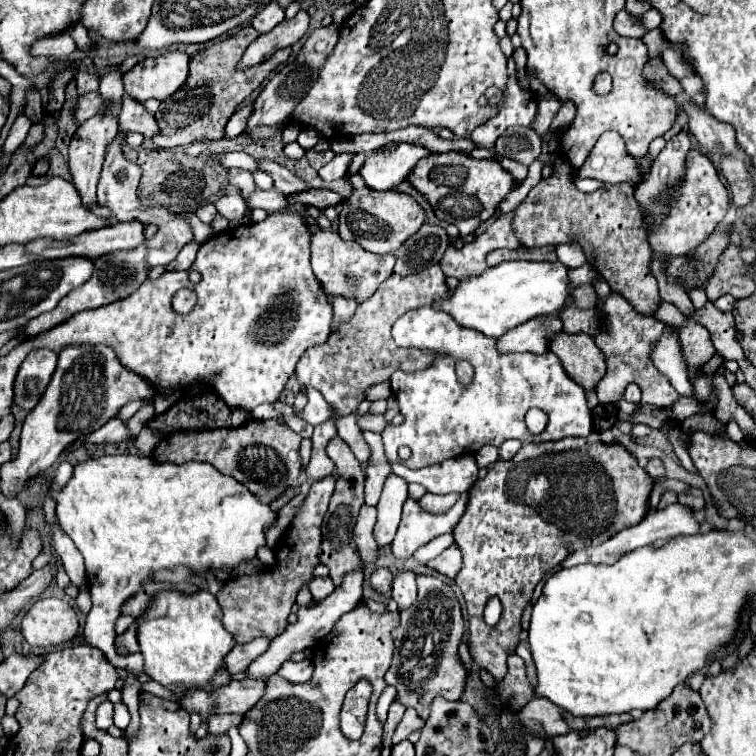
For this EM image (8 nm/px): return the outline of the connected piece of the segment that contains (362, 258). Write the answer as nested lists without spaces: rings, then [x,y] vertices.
[[[320,230],[312,236],[312,270],[330,296],[354,296],[358,302],[364,302],[392,274],[394,256],[372,254],[356,242],[344,242],[338,232]]]

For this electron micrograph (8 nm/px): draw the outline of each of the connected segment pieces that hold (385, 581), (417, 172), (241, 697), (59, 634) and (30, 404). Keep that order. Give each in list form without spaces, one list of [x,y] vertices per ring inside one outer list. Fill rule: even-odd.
[[[378,568],[370,576],[370,584],[378,594],[388,594],[392,586],[392,574],[388,568]]]
[[[462,152],[432,154],[428,158],[422,158],[412,170],[408,182],[412,182],[414,188],[430,200],[440,220],[454,224],[460,230],[460,236],[472,234],[482,222],[492,218],[508,192],[518,188],[514,176],[510,176],[510,172],[506,172],[496,160],[476,160]],[[464,168],[466,174],[462,174]],[[462,176],[466,176],[464,182]]]
[[[244,678],[244,680],[234,680],[216,694],[208,692],[192,692],[188,696],[182,696],[180,704],[188,712],[200,712],[202,718],[210,718],[212,712],[216,714],[240,714],[244,716],[248,710],[252,710],[258,700],[262,698],[266,690],[268,678],[262,682],[254,678]]]
[[[58,598],[34,602],[22,620],[22,636],[32,648],[50,650],[70,644],[80,630],[80,622],[72,606]]]
[[[40,348],[36,352],[30,352],[28,358],[22,362],[14,382],[14,404],[24,410],[32,410],[50,384],[56,362],[58,354],[54,354],[52,350]]]

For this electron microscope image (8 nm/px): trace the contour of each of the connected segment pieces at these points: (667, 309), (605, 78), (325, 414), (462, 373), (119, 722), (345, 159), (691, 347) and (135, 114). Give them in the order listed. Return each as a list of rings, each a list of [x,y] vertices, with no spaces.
[[[666,301],[661,302],[655,313],[655,317],[667,324],[674,325],[676,329],[680,329],[685,321],[685,316],[679,309]]]
[[[608,72],[598,74],[594,80],[593,89],[598,95],[606,95],[612,89],[612,78]]]
[[[312,387],[307,388],[308,402],[306,408],[302,410],[302,418],[312,426],[317,426],[326,418],[332,418],[334,411],[332,407],[324,400],[320,392]]]
[[[458,361],[456,364],[456,373],[458,380],[464,384],[469,384],[474,375],[474,369],[472,365],[467,361]]]
[[[114,704],[114,724],[122,730],[128,728],[130,724],[130,712],[126,708],[126,704]]]
[[[340,152],[340,154],[336,154],[324,168],[318,170],[318,176],[328,180],[328,182],[342,178],[348,172],[348,168],[350,168],[352,158],[354,158],[354,152]]]
[[[688,318],[688,322],[680,330],[680,342],[682,350],[686,350],[684,354],[690,366],[706,364],[716,352],[710,340],[710,332],[702,324],[696,324],[692,318]]]
[[[128,94],[122,100],[122,110],[120,110],[120,130],[130,130],[130,132],[140,132],[144,138],[152,138],[158,134],[158,124],[156,116],[144,108],[144,104],[134,102]]]

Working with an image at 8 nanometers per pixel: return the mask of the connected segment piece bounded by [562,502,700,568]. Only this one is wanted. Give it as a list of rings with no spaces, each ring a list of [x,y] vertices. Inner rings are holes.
[[[670,504],[668,508],[664,510],[650,510],[646,514],[646,518],[626,530],[620,530],[616,536],[606,540],[602,546],[596,546],[596,548],[584,548],[584,550],[578,550],[574,554],[570,554],[564,562],[562,562],[562,568],[572,568],[572,566],[578,566],[578,564],[614,564],[616,560],[620,560],[624,554],[628,552],[634,552],[636,548],[642,548],[646,544],[652,544],[656,540],[668,540],[676,534],[694,534],[698,532],[700,528],[700,522],[694,518],[694,510],[690,510],[688,506],[682,506],[682,504]]]

